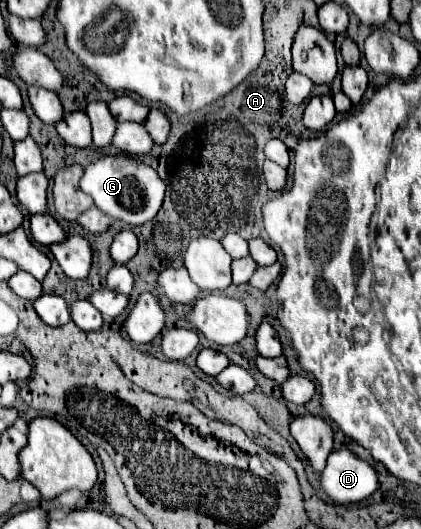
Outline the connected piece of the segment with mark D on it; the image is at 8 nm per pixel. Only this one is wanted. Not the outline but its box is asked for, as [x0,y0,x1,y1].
[322,449,378,503]

